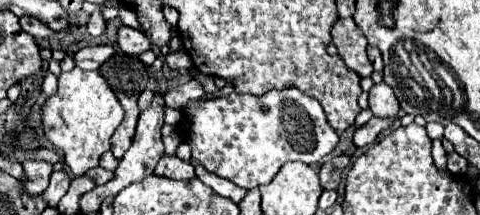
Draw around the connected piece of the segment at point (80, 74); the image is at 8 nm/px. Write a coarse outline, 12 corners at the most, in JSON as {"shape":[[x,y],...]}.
{"shape":[[61,72],[41,128],[75,176],[123,108],[99,72]]}

